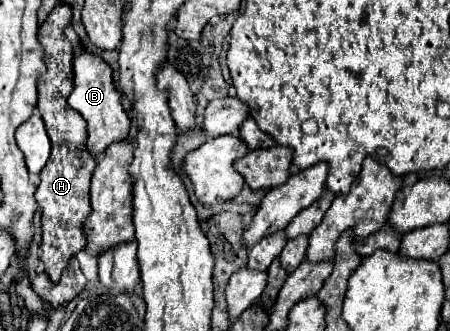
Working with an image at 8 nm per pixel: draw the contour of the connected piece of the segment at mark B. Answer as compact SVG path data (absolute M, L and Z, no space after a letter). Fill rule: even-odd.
M89 51L75 55L73 73L75 73L75 83L73 83L73 91L67 99L67 103L75 111L79 111L83 115L83 119L87 121L87 143L85 143L85 147L87 147L89 155L101 157L111 143L129 139L131 119L125 113L125 109L121 107L121 93L113 85L111 67L99 55L93 55Z

